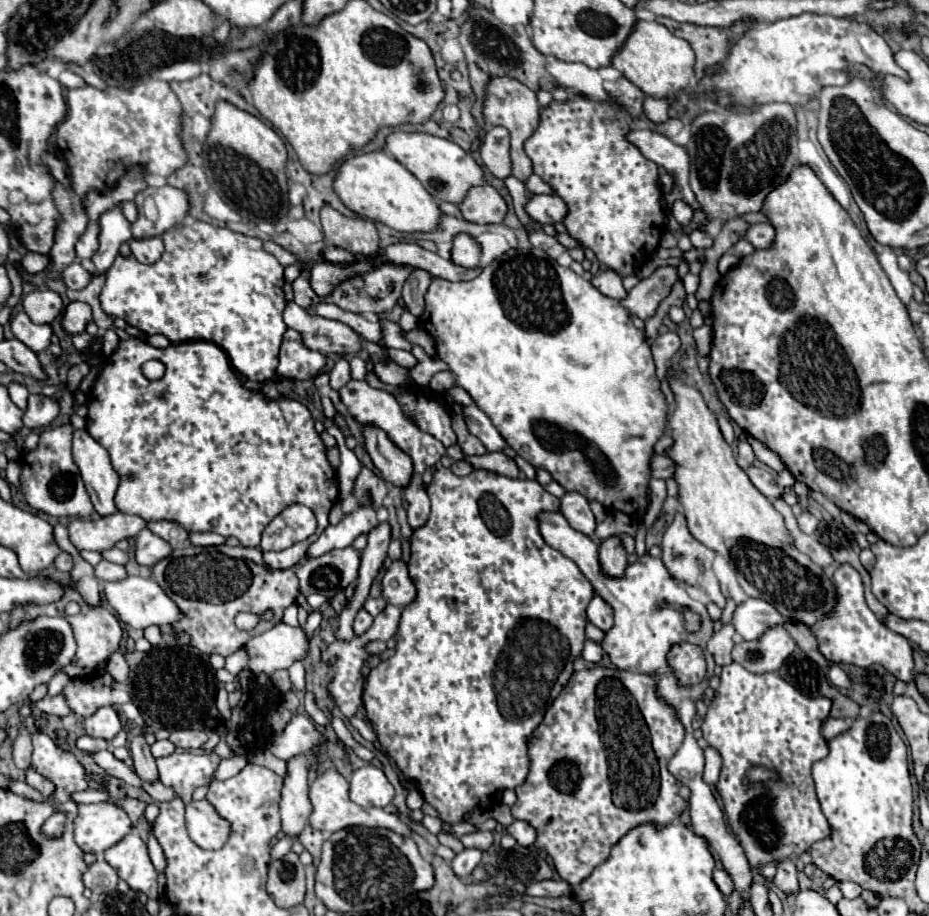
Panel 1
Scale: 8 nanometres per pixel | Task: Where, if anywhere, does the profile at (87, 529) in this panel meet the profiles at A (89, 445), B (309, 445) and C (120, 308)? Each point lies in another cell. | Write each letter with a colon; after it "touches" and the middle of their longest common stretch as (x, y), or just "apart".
A: touches (110, 514)
B: touches (133, 514)
C: apart

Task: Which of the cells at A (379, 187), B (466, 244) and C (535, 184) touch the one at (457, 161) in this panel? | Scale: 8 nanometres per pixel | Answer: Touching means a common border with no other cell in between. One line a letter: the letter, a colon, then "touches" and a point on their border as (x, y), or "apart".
A: touches (412, 173)
B: apart
C: apart

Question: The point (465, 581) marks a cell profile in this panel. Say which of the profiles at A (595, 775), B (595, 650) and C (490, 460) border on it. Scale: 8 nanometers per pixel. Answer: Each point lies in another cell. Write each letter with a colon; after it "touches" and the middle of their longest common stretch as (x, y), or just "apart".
A: touches (529, 741)
B: touches (583, 647)
C: touches (498, 474)

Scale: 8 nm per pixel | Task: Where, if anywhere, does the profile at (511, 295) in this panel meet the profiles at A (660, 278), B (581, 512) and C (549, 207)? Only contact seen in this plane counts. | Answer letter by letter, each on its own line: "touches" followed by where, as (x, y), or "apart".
A: touches (625, 308)
B: touches (580, 493)
C: apart

